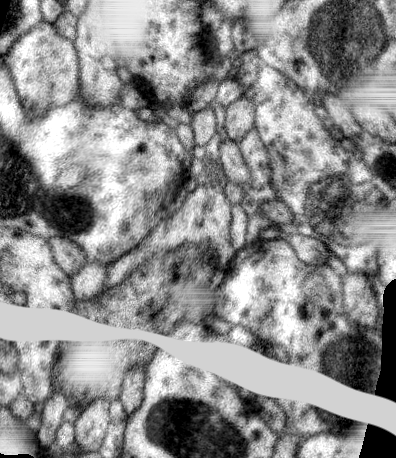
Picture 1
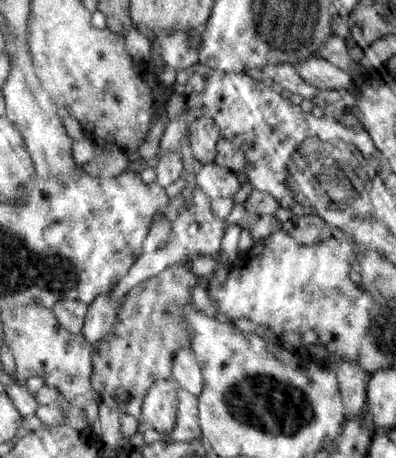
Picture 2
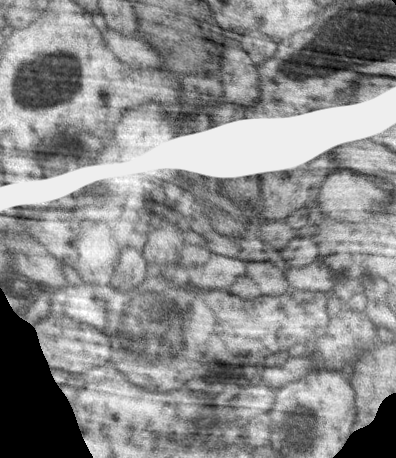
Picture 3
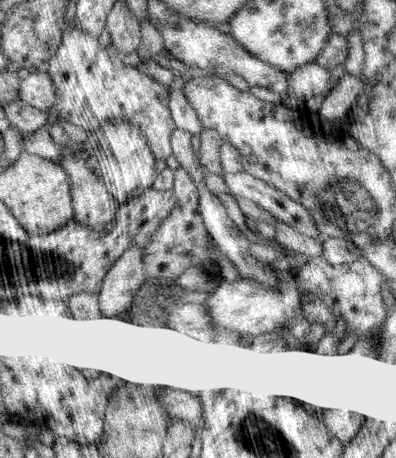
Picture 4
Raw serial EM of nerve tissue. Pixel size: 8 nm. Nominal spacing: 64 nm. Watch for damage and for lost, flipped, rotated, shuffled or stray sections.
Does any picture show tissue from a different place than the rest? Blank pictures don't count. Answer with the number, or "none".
none

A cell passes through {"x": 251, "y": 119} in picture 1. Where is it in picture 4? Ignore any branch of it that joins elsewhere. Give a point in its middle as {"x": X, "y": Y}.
{"x": 209, "y": 156}

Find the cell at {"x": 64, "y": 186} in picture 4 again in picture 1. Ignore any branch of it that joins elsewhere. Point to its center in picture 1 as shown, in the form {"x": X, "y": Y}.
{"x": 46, "y": 67}

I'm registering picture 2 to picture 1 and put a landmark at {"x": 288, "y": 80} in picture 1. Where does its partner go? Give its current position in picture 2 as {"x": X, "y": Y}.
{"x": 240, "y": 74}

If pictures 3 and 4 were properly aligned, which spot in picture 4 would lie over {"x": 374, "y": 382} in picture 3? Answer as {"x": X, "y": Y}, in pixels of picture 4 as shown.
{"x": 201, "y": 2}

